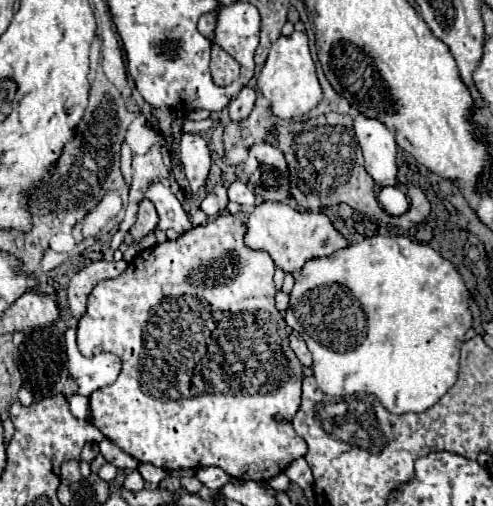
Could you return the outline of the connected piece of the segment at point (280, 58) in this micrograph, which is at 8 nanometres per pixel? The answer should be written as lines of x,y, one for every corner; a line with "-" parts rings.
292,32
290,36
280,36
268,54
266,64
258,76
258,88
262,96
270,102
270,110
280,120
292,120
308,114
322,100
322,88
316,78
316,66
310,56
308,38
304,32

